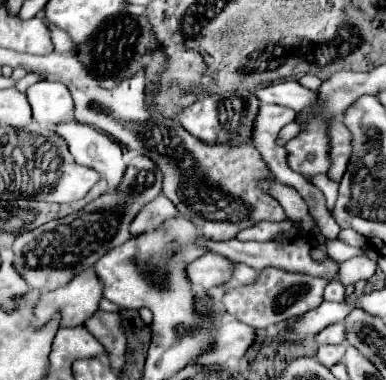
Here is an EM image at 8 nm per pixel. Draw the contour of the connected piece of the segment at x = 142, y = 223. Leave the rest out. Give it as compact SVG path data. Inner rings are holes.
M162 195L145 205L136 215L130 225L131 235L137 236L143 232L156 229L161 223L168 221L177 215L175 205Z

